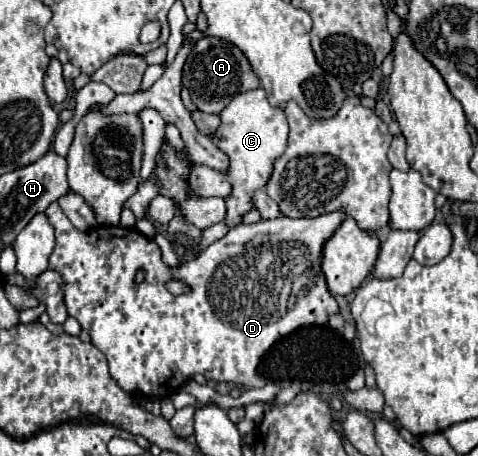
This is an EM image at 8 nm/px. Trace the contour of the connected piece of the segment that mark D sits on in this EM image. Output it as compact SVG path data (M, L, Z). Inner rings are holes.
M57 202L47 206L45 214L55 228L57 240L49 258L49 268L57 270L63 278L63 300L67 312L83 330L89 332L91 342L109 362L111 378L127 394L141 392L163 400L179 392L195 374L205 374L207 380L215 382L233 382L245 390L263 388L267 380L257 374L257 366L277 340L303 326L325 326L329 316L339 314L339 304L327 290L327 280L323 278L321 258L323 242L327 242L327 238L331 238L331 234L335 234L339 224L347 218L343 210L321 214L317 218L279 216L257 224L237 224L221 240L201 250L197 258L189 262L183 262L183 256L189 254L189 250L183 244L173 242L173 250L179 256L179 264L175 268L163 264L157 242L143 236L137 228L97 226L89 232L81 232L71 224ZM137 270L145 272L141 284L135 282ZM171 276L179 276L185 284L189 284L191 292L173 296L165 288L165 282Z

